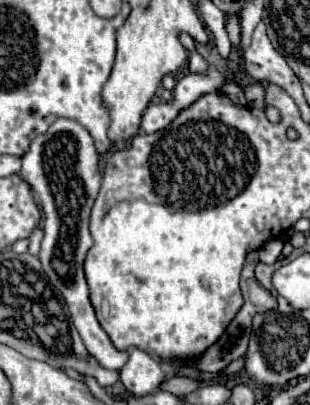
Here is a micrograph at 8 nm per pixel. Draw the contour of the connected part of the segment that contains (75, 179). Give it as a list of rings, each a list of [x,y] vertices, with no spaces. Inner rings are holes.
[[[57,118],[57,122],[53,122],[45,134],[31,142],[31,148],[23,156],[23,168],[19,176],[31,184],[45,212],[45,238],[41,242],[39,260],[51,286],[63,294],[71,312],[71,320],[77,326],[77,332],[81,334],[89,354],[107,370],[121,370],[129,354],[115,350],[109,336],[99,326],[83,276],[83,260],[93,244],[89,234],[89,214],[101,188],[99,154],[91,134],[71,118]]]

